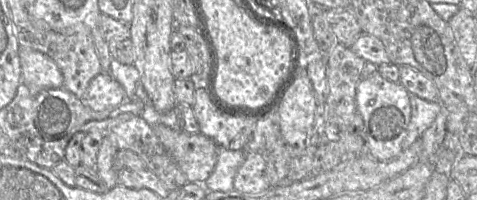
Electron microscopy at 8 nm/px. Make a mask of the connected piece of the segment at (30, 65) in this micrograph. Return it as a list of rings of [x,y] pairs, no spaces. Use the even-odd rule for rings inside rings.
[[[20,47],[22,84],[33,94],[48,89],[62,88],[63,76],[56,63],[47,55]]]

